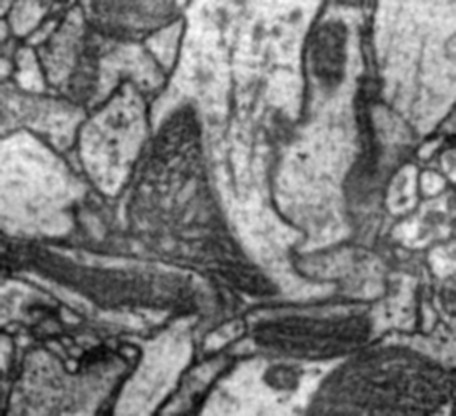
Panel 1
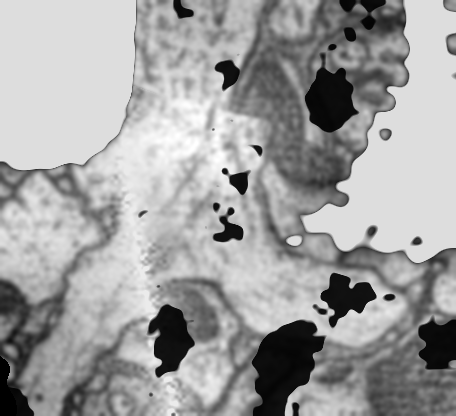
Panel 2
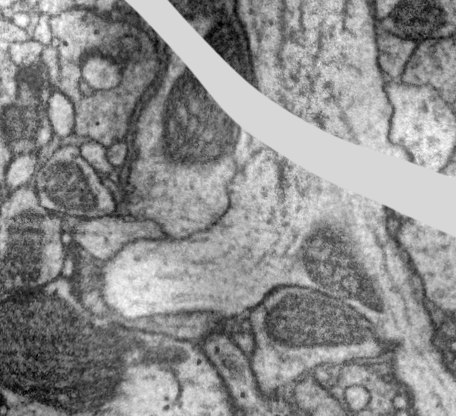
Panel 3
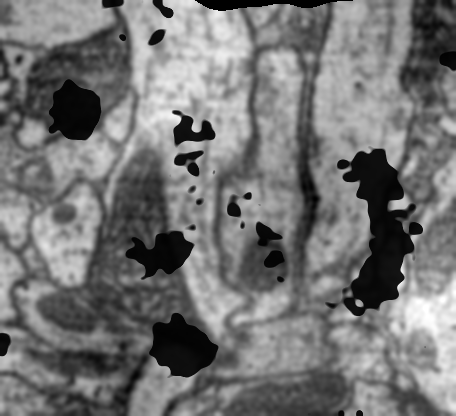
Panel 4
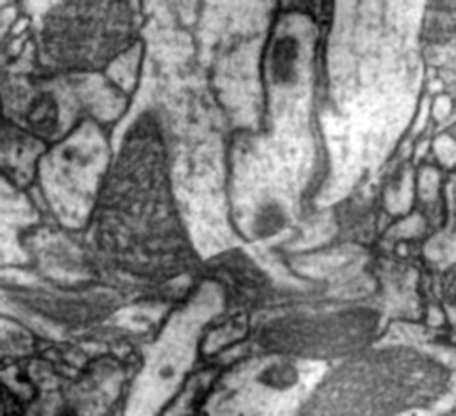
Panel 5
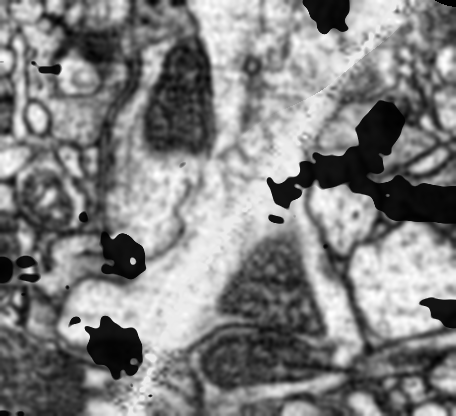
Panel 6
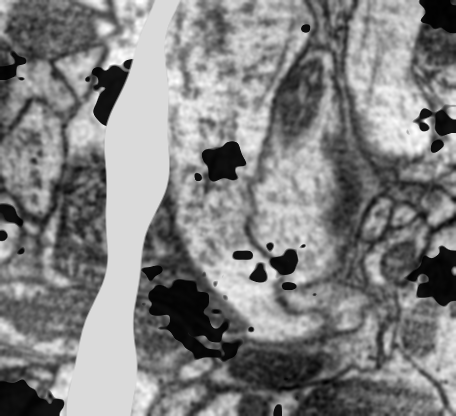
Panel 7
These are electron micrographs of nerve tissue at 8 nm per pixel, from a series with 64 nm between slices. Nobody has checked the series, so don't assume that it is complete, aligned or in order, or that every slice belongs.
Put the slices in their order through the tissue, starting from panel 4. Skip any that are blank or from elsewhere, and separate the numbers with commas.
4, 5, 1, 7, 6, 3, 2

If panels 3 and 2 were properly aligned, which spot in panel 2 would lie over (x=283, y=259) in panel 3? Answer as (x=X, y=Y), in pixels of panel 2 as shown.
(x=206, y=260)

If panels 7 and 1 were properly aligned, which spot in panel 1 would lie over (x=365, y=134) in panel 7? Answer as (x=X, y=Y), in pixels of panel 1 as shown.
(x=394, y=98)

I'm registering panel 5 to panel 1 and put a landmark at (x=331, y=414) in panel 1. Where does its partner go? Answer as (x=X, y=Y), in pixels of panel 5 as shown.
(x=339, y=410)

